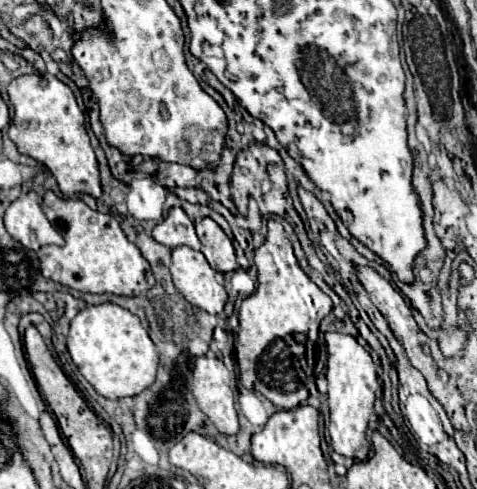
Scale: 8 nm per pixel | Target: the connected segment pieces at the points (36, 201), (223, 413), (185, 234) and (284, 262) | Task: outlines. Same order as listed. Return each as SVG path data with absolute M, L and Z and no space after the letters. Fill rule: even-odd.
M36 192L22 194L18 200L14 200L4 214L6 230L10 236L14 236L14 240L30 250L38 250L46 244L62 246L64 238L44 216L40 202L42 198Z
M200 356L196 358L194 374L191 374L186 382L198 404L198 408L212 420L212 424L218 428L218 432L226 436L234 436L238 432L238 414L235 408L235 399L238 396L236 375L228 372L228 368L222 364L222 360L214 356Z
M170 208L168 216L152 230L152 238L172 250L178 246L190 246L194 250L200 250L202 246L194 232L194 224L182 208Z
M268 222L268 238L256 250L258 288L240 306L240 332L234 344L239 381L266 396L274 406L292 410L308 396L306 378L316 366L316 340L322 318L332 310L332 300L304 274L282 224Z

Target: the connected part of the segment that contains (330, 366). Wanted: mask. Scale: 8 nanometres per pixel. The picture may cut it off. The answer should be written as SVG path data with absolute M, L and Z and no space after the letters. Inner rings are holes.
M328 332L326 334L328 360L326 366L327 398L330 412L330 438L332 448L354 460L366 460L370 442L366 438L368 418L374 410L374 392L378 388L376 366L370 354L348 334Z

